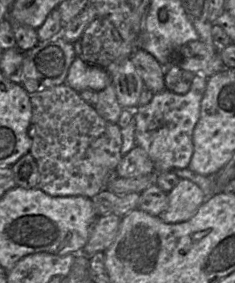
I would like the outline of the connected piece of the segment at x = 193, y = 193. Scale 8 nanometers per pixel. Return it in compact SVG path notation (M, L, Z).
M180 179L168 192L168 206L159 217L166 223L189 220L206 200L204 191L189 179Z

